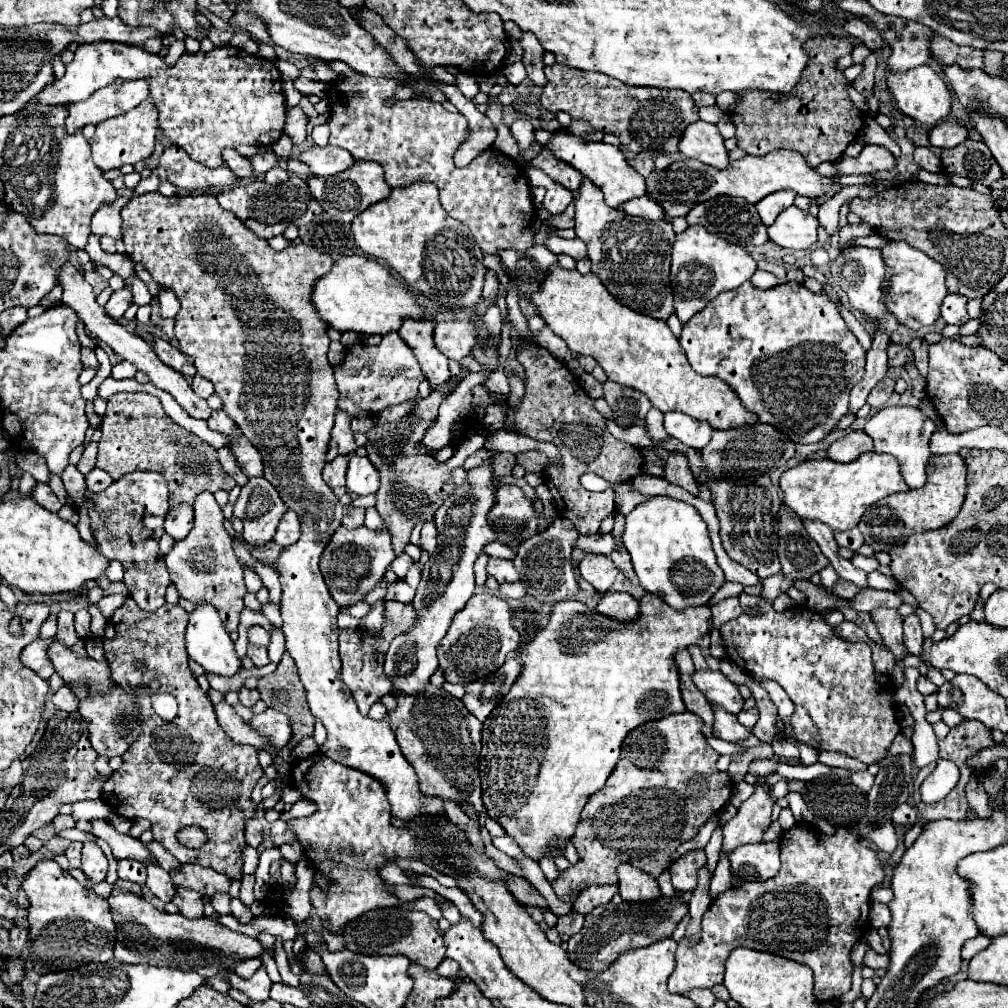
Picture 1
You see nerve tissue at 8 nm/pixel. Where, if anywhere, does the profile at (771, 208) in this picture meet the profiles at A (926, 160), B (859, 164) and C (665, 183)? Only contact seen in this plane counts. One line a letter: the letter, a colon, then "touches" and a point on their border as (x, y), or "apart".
A: apart
B: apart
C: touches (777, 191)

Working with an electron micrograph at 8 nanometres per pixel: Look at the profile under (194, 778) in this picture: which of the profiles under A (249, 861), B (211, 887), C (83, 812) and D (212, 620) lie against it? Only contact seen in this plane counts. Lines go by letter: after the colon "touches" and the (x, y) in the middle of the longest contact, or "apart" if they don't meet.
A: touches (241, 858)
B: touches (208, 868)
C: touches (106, 804)
D: touches (184, 637)

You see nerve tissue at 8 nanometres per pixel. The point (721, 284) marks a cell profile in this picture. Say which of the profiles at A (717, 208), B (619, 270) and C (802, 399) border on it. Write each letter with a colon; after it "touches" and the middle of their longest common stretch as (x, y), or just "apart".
A: touches (716, 235)
B: touches (669, 273)
C: touches (713, 298)

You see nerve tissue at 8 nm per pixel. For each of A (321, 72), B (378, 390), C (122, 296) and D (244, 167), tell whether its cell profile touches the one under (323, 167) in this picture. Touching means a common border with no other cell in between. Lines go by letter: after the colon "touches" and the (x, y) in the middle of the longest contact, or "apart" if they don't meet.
A: apart
B: apart
C: apart
D: apart

